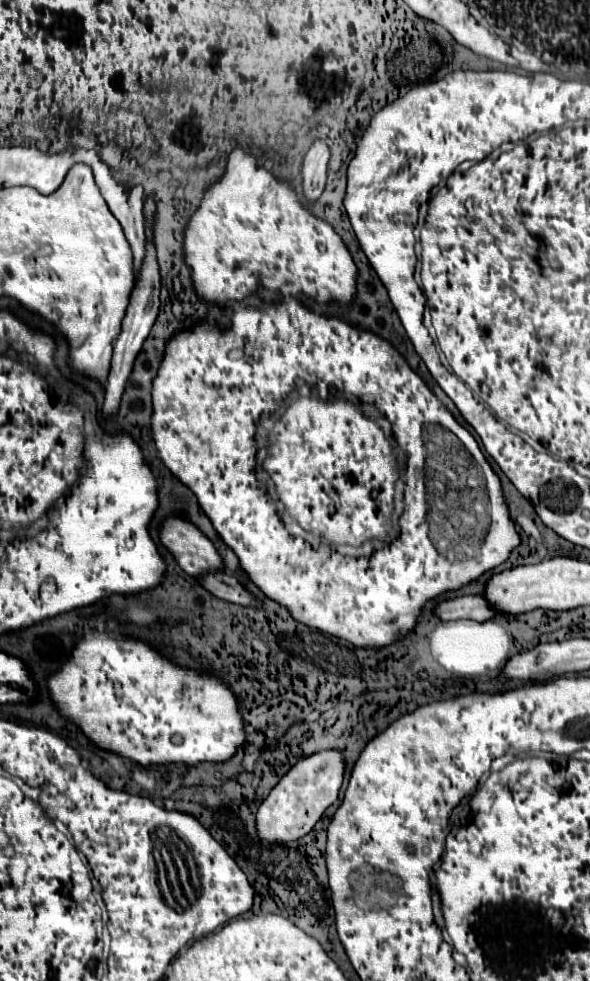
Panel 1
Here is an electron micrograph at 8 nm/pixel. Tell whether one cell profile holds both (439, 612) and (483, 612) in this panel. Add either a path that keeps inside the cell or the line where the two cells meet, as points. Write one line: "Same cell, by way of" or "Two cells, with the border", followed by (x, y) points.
Same cell, by way of (461, 602)

